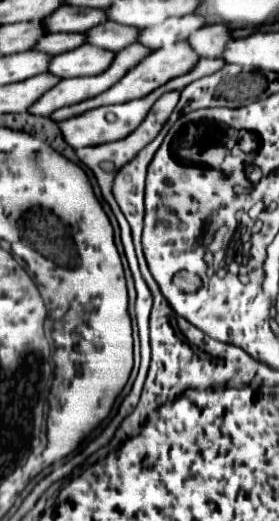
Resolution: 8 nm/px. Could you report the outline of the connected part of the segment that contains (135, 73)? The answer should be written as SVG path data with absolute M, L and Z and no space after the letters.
M178 42L178 44L172 44L172 46L164 46L164 48L158 48L158 50L152 50L144 60L140 60L134 68L130 68L124 78L120 78L112 88L108 88L106 92L94 96L94 98L88 98L88 100L82 100L78 104L72 104L72 106L66 106L66 108L60 108L56 112L50 114L50 118L54 122L62 122L66 118L72 118L72 116L78 116L78 114L84 114L86 110L92 110L92 108L98 108L98 106L106 106L106 104L120 104L120 102L130 102L134 98L140 98L140 96L146 96L148 92L152 92L154 88L158 88L160 84L168 82L172 76L182 76L188 68L192 68L192 64L196 64L196 52L192 52L192 48L188 48L186 42Z

